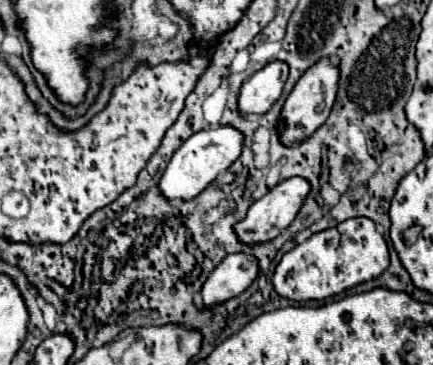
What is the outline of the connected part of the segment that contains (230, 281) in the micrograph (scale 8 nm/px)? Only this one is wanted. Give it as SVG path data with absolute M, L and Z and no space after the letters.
M227 255L201 287L201 309L213 309L241 295L257 277L257 261L251 255Z

